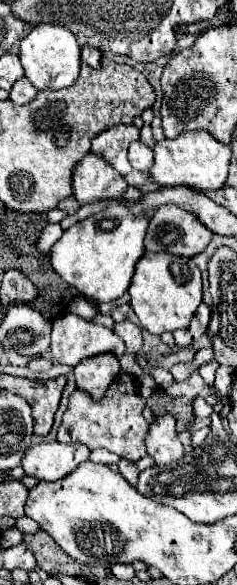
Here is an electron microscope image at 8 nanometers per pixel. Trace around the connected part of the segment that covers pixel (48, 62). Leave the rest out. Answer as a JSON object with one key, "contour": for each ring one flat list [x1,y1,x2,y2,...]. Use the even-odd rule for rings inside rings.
{"contour":[[40,23,20,41,20,63,24,67,24,77,38,91,64,89,72,85,80,73,80,45,72,31,54,23]]}

